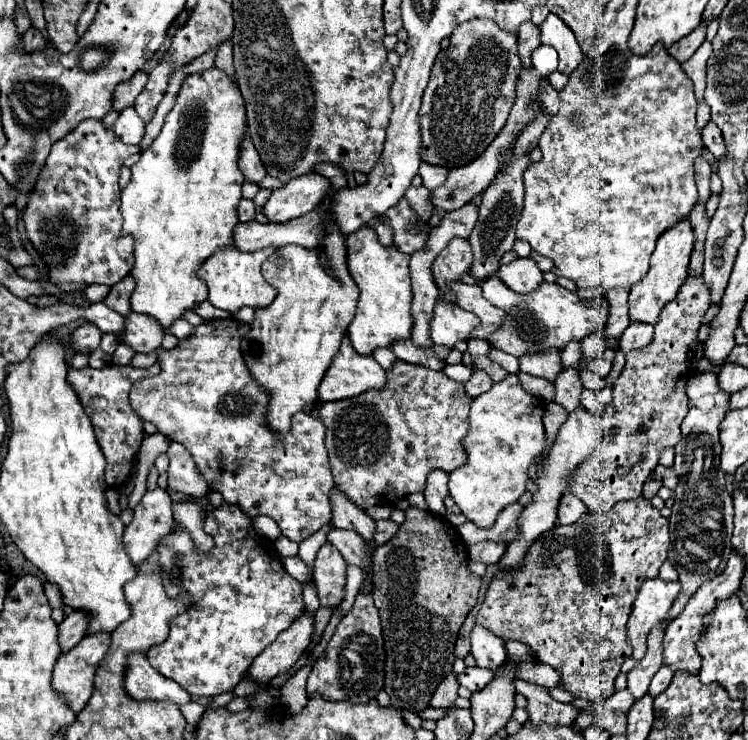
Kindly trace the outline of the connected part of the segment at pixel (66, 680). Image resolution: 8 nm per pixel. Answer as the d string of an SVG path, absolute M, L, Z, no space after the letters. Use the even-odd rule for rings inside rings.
M98 632L82 638L76 650L62 654L54 668L52 688L64 698L74 714L78 714L92 696L94 672L110 646L110 634Z

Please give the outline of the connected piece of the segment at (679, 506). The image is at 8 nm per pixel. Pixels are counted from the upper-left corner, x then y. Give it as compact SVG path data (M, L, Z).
M698 370L694 372L686 382L686 394L690 400L690 412L682 422L682 440L676 444L676 460L674 470L678 472L678 486L674 490L674 506L670 516L670 550L668 560L676 566L682 590L678 598L674 600L674 606L666 614L666 620L662 626L656 626L648 634L648 650L644 658L638 662L634 670L628 672L628 690L634 694L634 698L642 698L648 692L650 680L654 674L662 668L662 640L664 632L670 620L674 620L694 596L694 592L708 582L710 578L718 576L730 558L732 546L730 546L730 534L732 534L732 498L726 492L724 486L724 472L720 470L720 438L718 438L718 426L728 412L730 394L720 390L718 386L718 372L710 370Z

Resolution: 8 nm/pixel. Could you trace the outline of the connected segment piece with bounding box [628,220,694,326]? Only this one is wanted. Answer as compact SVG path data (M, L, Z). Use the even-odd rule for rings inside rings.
M688 220L678 222L678 226L674 226L672 230L666 230L666 234L662 234L662 238L658 238L656 250L650 258L650 270L648 274L636 282L632 286L628 304L630 304L630 322L646 322L646 324L656 324L660 318L660 312L664 310L664 306L668 302L672 302L680 290L680 286L684 284L686 276L688 276L688 262L690 262L690 254L694 248L694 232Z

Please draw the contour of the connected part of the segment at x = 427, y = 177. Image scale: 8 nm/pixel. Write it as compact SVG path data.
M422 162L422 164L420 164L420 172L418 172L418 174L422 176L424 186L432 190L432 188L438 188L438 186L446 180L448 170L446 170L444 166L434 166L434 164L426 164L426 162Z

